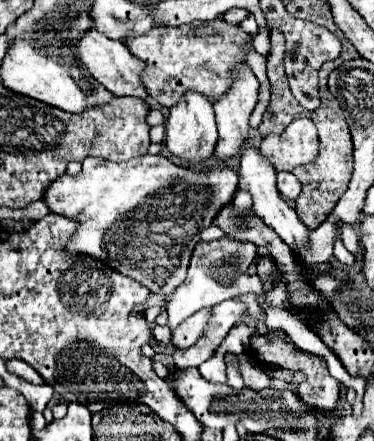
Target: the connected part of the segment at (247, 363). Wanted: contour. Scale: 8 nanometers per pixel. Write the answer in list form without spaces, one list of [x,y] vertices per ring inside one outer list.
[[[244,354],[244,358],[240,358],[240,372],[244,378],[244,386],[248,388],[262,390],[270,386],[270,376],[264,372],[262,366],[258,366],[258,362],[250,354]]]

